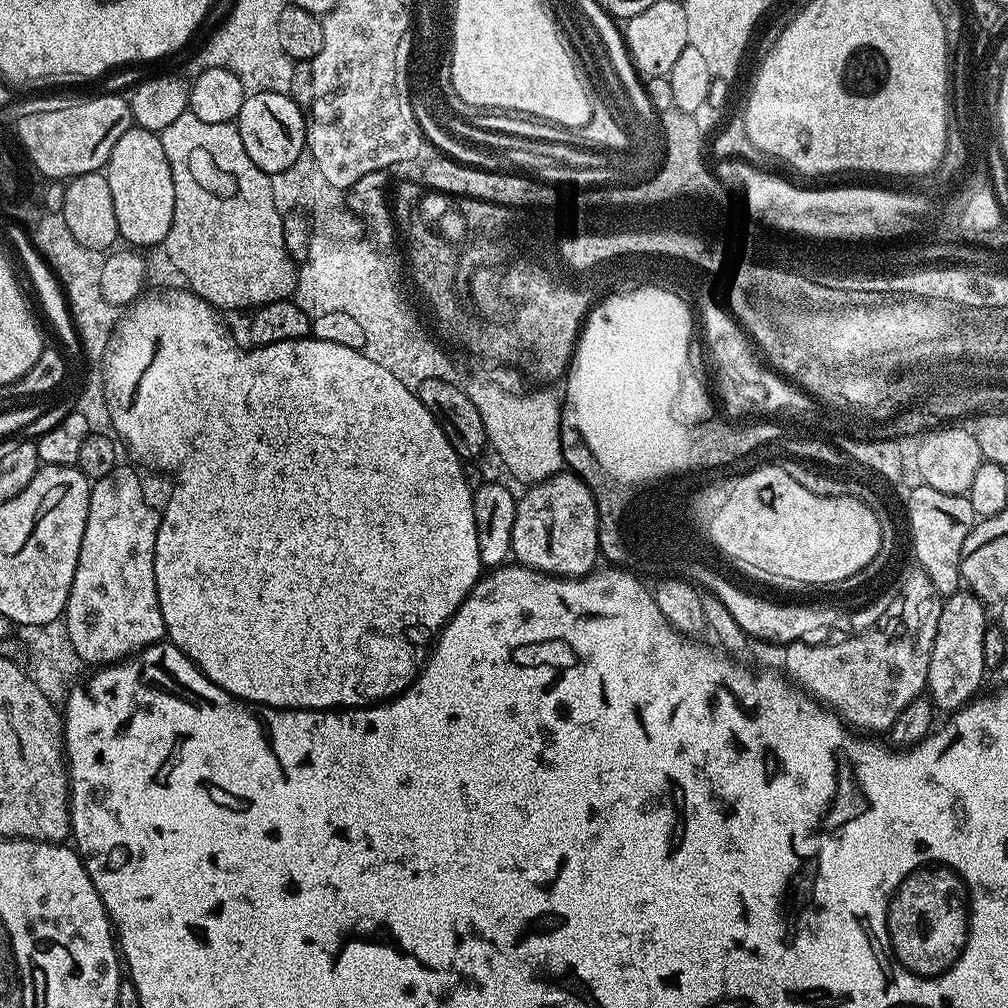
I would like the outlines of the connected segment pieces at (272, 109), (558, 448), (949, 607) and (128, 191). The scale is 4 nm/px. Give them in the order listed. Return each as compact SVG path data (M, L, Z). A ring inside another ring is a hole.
M253 92L245 95L242 110L236 116L236 129L240 132L242 146L246 146L246 154L250 154L250 162L269 174L286 170L294 165L295 160L306 150L306 125L304 112L295 100L286 92Z
M480 384L476 389L471 389L470 395L474 406L478 406L478 414L482 418L482 426L486 426L486 434L488 435L488 442L491 451L496 451L500 455L500 460L502 463L508 467L508 472L516 480L521 480L524 486L531 486L533 484L540 484L546 478L556 475L557 472L561 471L565 467L565 460L563 456L563 446L560 441L560 421L562 419L562 400L558 395L555 396L552 392L528 392L523 396L520 392L507 392L504 388L495 388L492 384Z
M967 590L956 592L941 603L938 634L934 634L934 646L930 654L926 692L933 705L939 711L941 708L944 714L951 714L963 708L981 691L980 683L981 686L985 683L986 669L982 646L990 620L984 611L986 611L984 601Z
M128 128L114 145L106 165L106 175L110 182L110 198L114 198L119 239L140 250L152 248L155 244L163 245L174 222L174 178L159 135L145 128Z

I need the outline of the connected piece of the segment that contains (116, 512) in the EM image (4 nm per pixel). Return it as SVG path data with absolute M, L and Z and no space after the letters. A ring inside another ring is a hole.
M117 466L92 484L86 534L82 534L82 550L78 554L74 582L70 586L68 604L62 617L64 625L68 627L70 642L74 642L74 650L85 665L118 664L139 653L142 648L161 643L166 636L154 578L154 550L161 513L146 506L140 485L141 473L135 467L132 468Z

